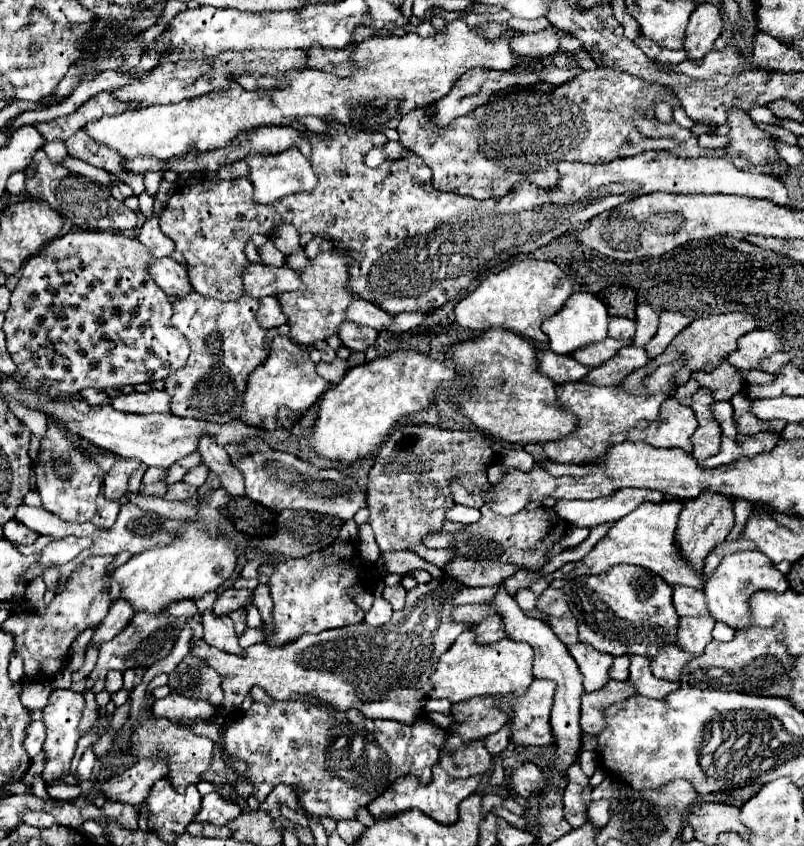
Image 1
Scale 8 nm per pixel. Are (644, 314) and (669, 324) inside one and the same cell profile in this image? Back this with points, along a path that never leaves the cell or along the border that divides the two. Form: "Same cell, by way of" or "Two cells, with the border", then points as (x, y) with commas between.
Two cells, with the border (645, 347), (646, 344), (650, 342), (650, 340), (656, 335), (656, 332), (658, 331), (659, 313)

